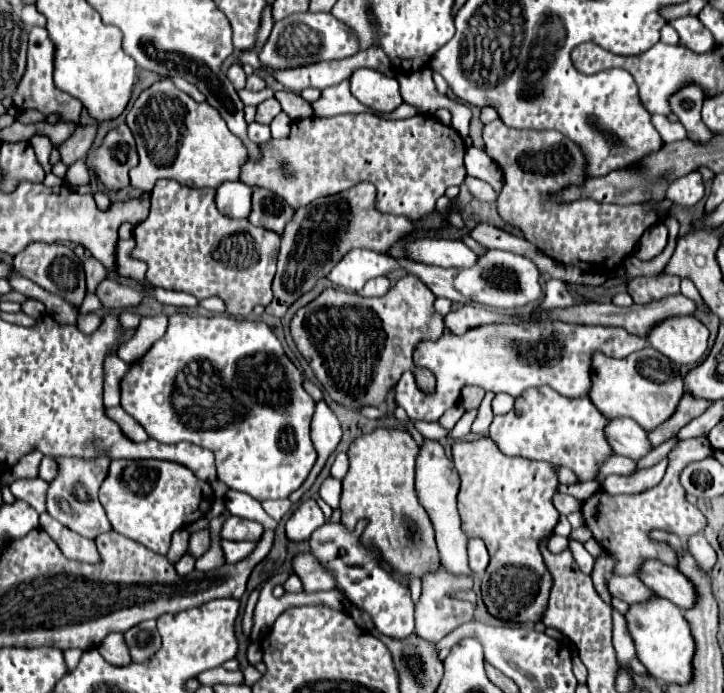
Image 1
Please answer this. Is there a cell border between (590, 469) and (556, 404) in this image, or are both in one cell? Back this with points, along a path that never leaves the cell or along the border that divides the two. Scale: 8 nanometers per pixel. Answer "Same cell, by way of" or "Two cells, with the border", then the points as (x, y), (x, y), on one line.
Same cell, by way of (589, 467)

